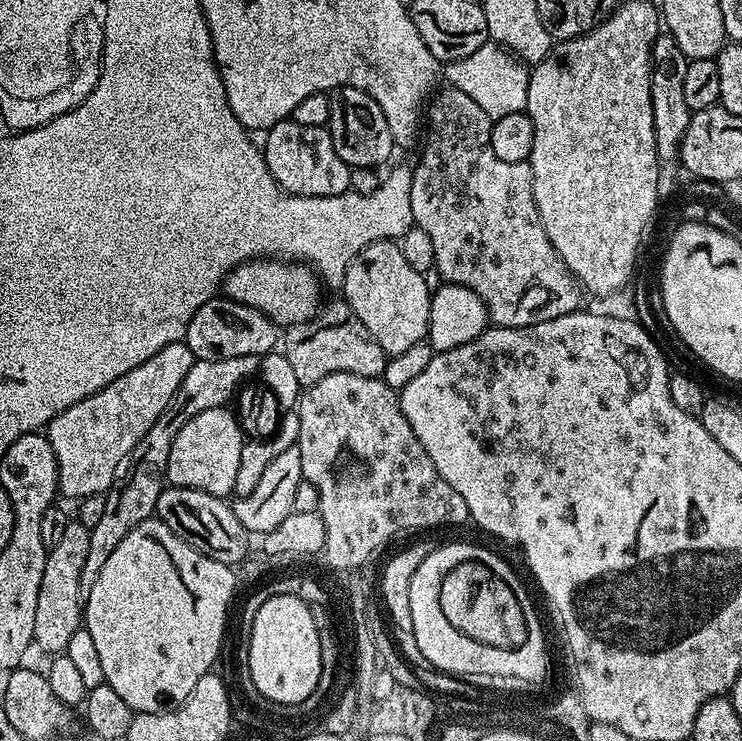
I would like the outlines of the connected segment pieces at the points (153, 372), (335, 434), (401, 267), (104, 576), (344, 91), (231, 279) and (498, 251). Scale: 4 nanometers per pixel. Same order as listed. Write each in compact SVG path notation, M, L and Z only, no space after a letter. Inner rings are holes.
M183 342L166 346L142 366L134 366L122 378L114 378L110 386L90 394L90 398L82 398L82 402L62 410L48 423L46 435L58 462L61 497L69 496L73 502L79 502L86 496L107 493L134 446L158 422L158 414L170 406L193 359L192 351Z
M343 372L342 374L330 374L326 378L322 378L322 382L307 385L300 394L298 401L300 429L296 447L302 454L304 479L309 480L318 492L319 513L326 526L326 542L322 556L323 559L328 559L328 564L332 568L359 569L359 564L366 563L391 536L396 536L399 532L408 532L411 528L440 528L443 524L460 524L463 520L469 519L466 502L462 502L462 494L458 494L458 490L454 490L454 486L450 486L450 482L446 482L446 478L442 478L442 474L438 474L434 462L430 462L430 454L426 454L426 450L422 450L422 442L418 442L410 422L406 422L406 414L402 414L397 389L395 387L392 389L386 381L387 379L379 376L359 376Z
M375 240L374 243L367 244L349 262L342 285L342 299L350 306L350 310L354 310L358 322L362 322L366 330L374 334L374 342L382 346L385 356L395 358L395 356L406 355L419 340L423 341L427 337L432 292L426 281L428 280L424 274L414 270L406 262L405 255L402 254L397 241Z
M155 518L143 520L141 524L134 526L134 530L130 530L130 534L126 534L126 538L122 538L122 542L118 542L114 554L110 554L109 560L103 564L94 586L86 593L83 627L90 630L90 638L98 650L98 658L102 662L104 683L109 684L125 700L126 706L130 706L133 713L171 712L173 708L178 708L186 703L194 686L198 686L198 678L202 678L202 674L213 671L212 663L217 663L224 643L225 624L228 623L230 617L228 607L231 606L232 595L236 592L236 576L232 572L235 571L229 565L214 562L214 558L194 550L194 546L190 546L182 538L178 538L178 534L174 534L170 530L170 526L166 526L161 520Z
M337 88L328 97L330 102L330 118L327 130L332 135L334 150L338 150L338 158L346 162L349 168L376 168L384 164L394 153L390 126L386 122L386 114L382 114L382 106L357 88Z
M261 258L239 264L236 270L224 279L222 292L227 299L242 306L254 306L254 310L266 314L266 318L287 330L298 324L307 324L320 311L320 288L322 289L320 277L307 264L285 262L280 258Z
M451 86L442 88L431 97L426 108L424 149L420 152L420 161L414 164L412 168L412 185L410 186L412 222L415 227L426 231L427 237L431 239L431 245L434 246L434 258L436 259L434 268L437 273L440 271L441 277L439 279L450 284L457 284L463 288L469 288L482 301L484 308L488 312L489 321L497 328L521 328L538 322L550 322L550 318L558 318L562 314L581 311L580 296L582 297L582 289L577 284L572 271L566 266L566 262L562 262L562 258L554 250L550 238L546 238L546 226L542 226L542 218L538 214L538 206L534 202L531 163L502 162L502 158L498 158L498 154L494 154L494 146L490 146L492 117L486 114L486 110L482 110L482 106L478 106L478 102L474 102L474 98L470 98L468 92Z

